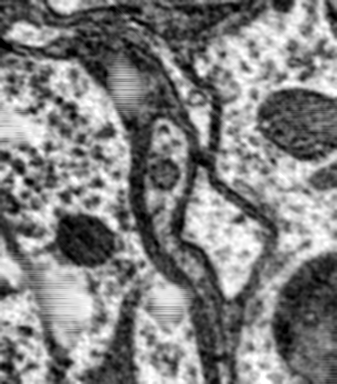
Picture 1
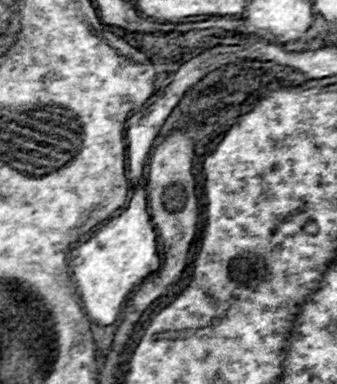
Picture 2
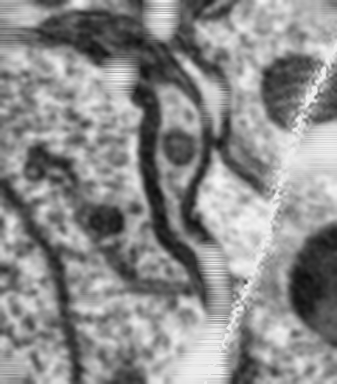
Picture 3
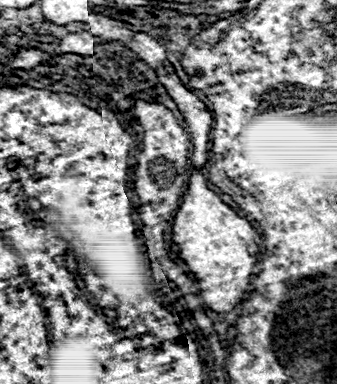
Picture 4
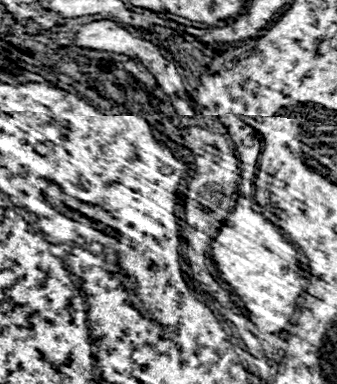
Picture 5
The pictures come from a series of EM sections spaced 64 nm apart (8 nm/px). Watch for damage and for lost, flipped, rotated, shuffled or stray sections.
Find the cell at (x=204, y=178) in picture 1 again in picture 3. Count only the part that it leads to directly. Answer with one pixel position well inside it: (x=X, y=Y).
(x=227, y=206)

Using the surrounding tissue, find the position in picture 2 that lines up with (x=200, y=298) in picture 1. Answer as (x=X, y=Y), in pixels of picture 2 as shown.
(x=133, y=321)

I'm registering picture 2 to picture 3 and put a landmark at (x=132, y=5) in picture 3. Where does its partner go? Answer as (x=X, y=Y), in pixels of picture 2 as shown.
(x=219, y=52)

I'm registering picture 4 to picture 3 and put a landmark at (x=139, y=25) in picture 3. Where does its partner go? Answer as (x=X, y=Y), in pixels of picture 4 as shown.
(x=130, y=48)

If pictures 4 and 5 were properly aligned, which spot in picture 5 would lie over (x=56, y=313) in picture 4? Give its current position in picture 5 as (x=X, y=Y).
(x=98, y=310)

